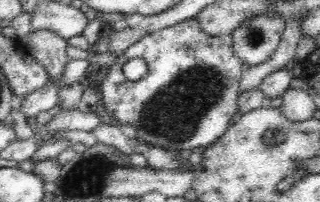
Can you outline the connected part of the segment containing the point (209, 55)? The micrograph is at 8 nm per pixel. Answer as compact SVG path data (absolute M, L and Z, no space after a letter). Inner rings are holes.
M193 17L172 28L144 36L120 54L101 82L100 103L112 119L132 125L139 141L174 152L192 152L221 138L230 127L230 120L238 114L237 98L245 71L246 66L234 53L229 38L205 34L200 22ZM134 58L146 61L148 72L139 80L130 81L124 76L123 68L125 63Z

